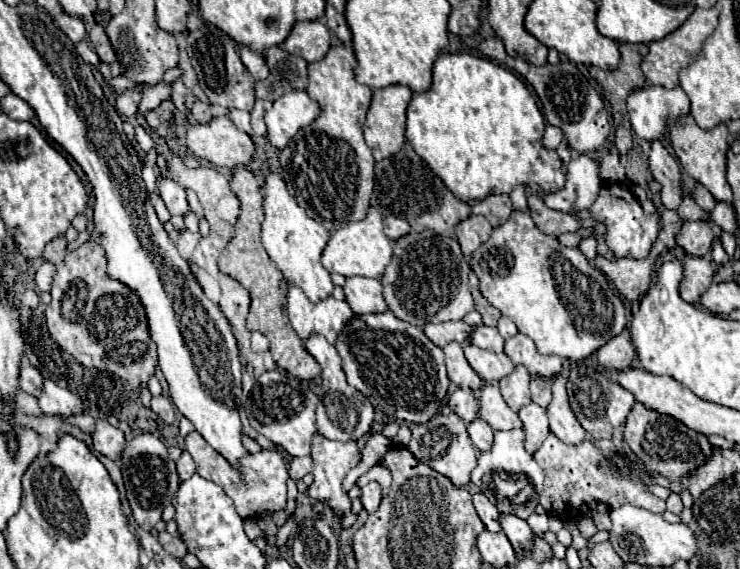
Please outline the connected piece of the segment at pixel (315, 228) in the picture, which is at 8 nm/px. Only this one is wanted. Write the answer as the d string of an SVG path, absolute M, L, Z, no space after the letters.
M266 172L264 176L264 222L262 222L262 246L268 252L270 260L276 262L280 272L288 282L294 282L304 290L310 302L318 302L332 294L332 280L328 270L320 264L320 254L328 242L328 230L312 220L304 208L288 194L284 180L276 172Z

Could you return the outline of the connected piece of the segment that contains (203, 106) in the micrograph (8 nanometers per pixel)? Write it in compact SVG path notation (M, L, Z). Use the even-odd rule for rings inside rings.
M196 100L190 112L192 112L192 116L194 116L196 122L210 122L210 118L212 118L210 106L206 102L202 102L202 100Z

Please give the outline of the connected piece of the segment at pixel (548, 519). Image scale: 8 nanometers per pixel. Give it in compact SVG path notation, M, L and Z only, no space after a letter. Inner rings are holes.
M530 514L526 522L530 524L532 532L538 536L542 536L548 530L552 530L552 532L558 530L558 518L550 516L550 514Z

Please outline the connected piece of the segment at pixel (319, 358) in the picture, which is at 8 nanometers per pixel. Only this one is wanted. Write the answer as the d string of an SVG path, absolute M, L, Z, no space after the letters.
M310 334L304 340L304 348L322 366L322 394L320 394L322 404L318 404L318 408L316 408L318 432L328 440L340 440L340 442L360 440L372 428L372 422L374 422L372 404L356 388L352 388L346 382L344 370L340 366L340 356L338 356L336 348L322 334Z

